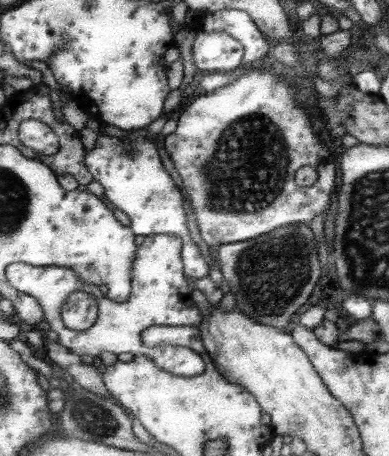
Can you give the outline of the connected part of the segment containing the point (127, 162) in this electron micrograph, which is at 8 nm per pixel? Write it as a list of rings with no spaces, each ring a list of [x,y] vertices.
[[[146,129],[131,130],[125,138],[109,136],[99,132],[95,148],[86,154],[86,165],[94,180],[104,187],[104,193],[113,207],[121,209],[128,215],[133,232],[138,235],[174,235],[183,241],[181,257],[184,270],[189,277],[206,278],[208,263],[198,251],[196,243],[190,239],[186,229],[186,211],[184,197],[174,185],[172,177],[162,167],[158,149],[152,141],[146,141]]]

